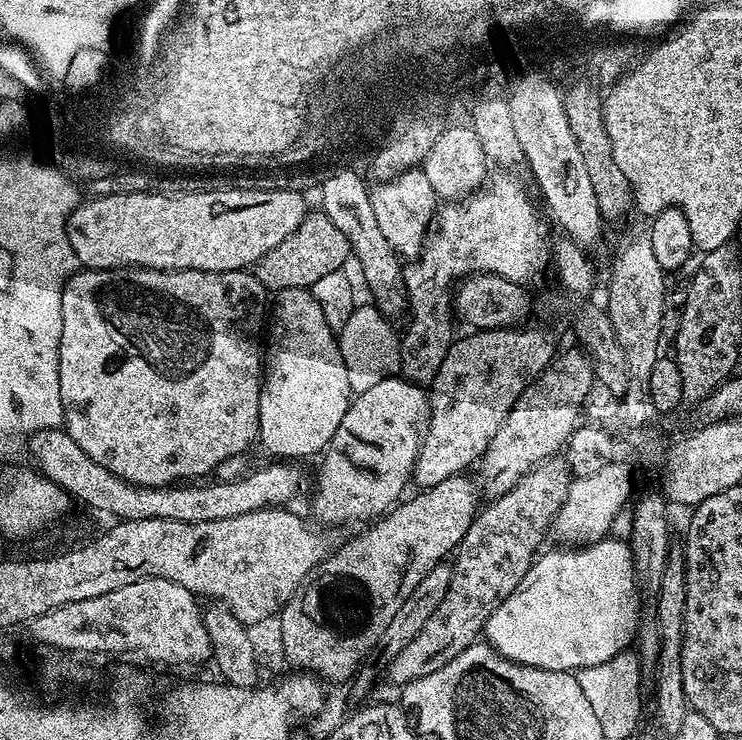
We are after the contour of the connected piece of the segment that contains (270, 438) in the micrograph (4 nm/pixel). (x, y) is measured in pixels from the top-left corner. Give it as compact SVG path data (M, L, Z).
M285 289L284 291L277 293L273 301L270 310L270 317L268 320L268 327L266 330L266 347L264 350L264 367L262 370L262 383L260 386L260 435L258 437L259 447L264 447L269 452L272 458L283 458L288 462L301 462L307 456L319 457L323 453L324 449L327 448L330 438L334 438L334 430L338 430L339 424L342 422L342 418L346 418L346 410L348 409L349 403L354 395L352 387L348 382L348 371L346 371L346 364L344 364L344 358L340 352L338 345L338 338L335 331L332 331L326 320L322 309L316 302L311 289Z

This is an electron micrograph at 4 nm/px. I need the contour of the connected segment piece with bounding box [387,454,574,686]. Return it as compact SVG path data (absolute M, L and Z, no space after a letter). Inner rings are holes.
M557 454L548 460L543 460L538 467L530 470L530 474L526 474L519 480L509 492L489 499L477 511L474 522L470 522L470 530L466 530L460 547L454 553L454 559L451 561L450 588L446 590L446 596L442 598L438 610L430 614L426 626L422 626L420 633L410 638L410 642L406 642L406 646L402 646L402 650L387 665L388 676L397 686L409 684L418 678L426 678L426 674L434 674L434 670L438 670L446 662L462 654L462 650L466 650L471 644L477 643L490 614L494 614L494 610L502 606L505 598L519 586L522 578L526 578L526 574L532 568L532 562L538 555L536 547L543 542L544 535L549 535L552 519L558 514L573 479L572 469L569 468L567 459Z

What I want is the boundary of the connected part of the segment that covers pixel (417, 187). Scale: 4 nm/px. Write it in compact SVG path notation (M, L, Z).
M414 167L375 186L377 188L371 189L372 205L386 242L390 242L390 246L395 248L397 256L401 258L418 257L438 211L438 197L426 174L419 167Z

